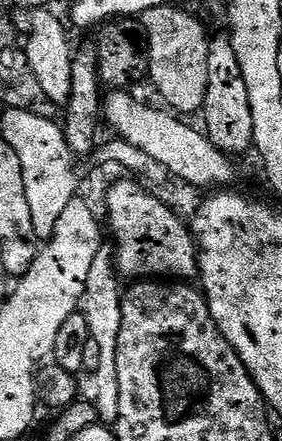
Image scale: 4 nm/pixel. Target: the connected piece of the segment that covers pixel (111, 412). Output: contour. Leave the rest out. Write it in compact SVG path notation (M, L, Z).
M103 245L97 255L93 257L93 265L89 268L89 281L85 281L85 293L81 304L85 321L89 321L91 339L97 341L97 345L101 345L101 362L98 369L93 373L93 379L95 379L93 402L99 414L99 423L103 425L114 425L118 421L119 406L121 405L121 389L117 381L117 341L121 337L121 309L123 308L124 288L119 287L119 283L121 284L121 276L115 265L114 250L110 246Z

